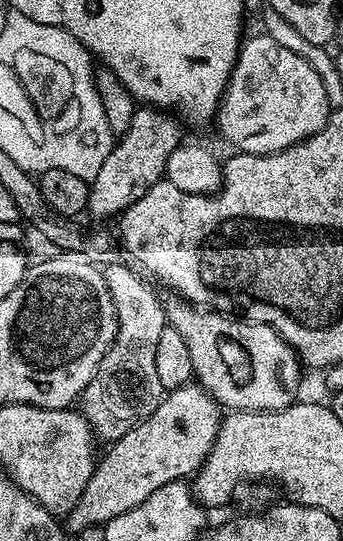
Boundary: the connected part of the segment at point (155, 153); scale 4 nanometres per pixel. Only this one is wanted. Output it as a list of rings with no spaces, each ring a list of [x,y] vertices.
[[[137,107],[130,127],[125,134],[116,138],[107,159],[103,159],[103,167],[99,167],[99,175],[95,175],[90,184],[88,212],[97,217],[116,218],[124,213],[127,207],[131,207],[131,203],[143,199],[146,191],[164,178],[171,151],[175,151],[177,146],[182,144],[180,124],[182,125],[182,122],[172,112],[152,107]]]

